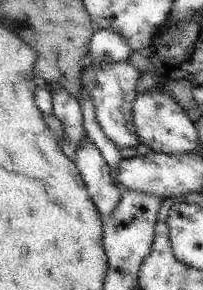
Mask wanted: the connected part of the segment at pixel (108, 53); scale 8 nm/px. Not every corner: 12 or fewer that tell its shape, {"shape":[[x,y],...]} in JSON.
{"shape":[[98,29],[92,66],[126,62],[132,44],[116,30]]}

